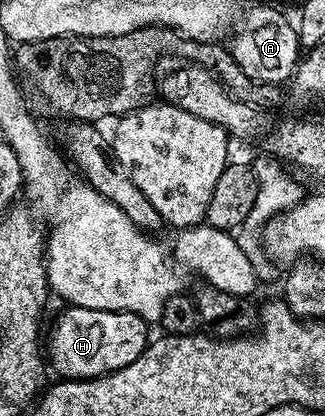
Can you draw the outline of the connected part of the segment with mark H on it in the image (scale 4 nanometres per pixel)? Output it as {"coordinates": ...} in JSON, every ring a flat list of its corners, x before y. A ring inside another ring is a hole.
{"coordinates":[[67,307,55,321,55,334,51,337,49,365,63,379,104,377,106,373,129,367,148,347,148,322,132,313,114,313,100,309]]}

